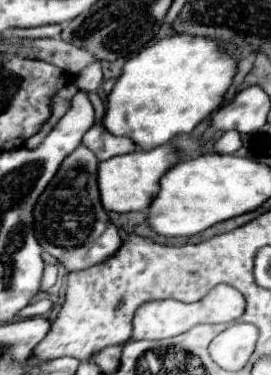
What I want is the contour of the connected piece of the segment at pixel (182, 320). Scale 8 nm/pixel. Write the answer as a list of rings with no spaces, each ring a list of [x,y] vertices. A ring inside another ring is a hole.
[[[216,286],[212,288],[202,300],[192,302],[192,304],[184,304],[180,300],[156,300],[156,302],[146,302],[144,306],[140,306],[132,318],[132,340],[138,338],[152,338],[152,340],[162,340],[162,338],[172,338],[178,336],[186,330],[190,330],[196,324],[230,324],[236,322],[242,314],[244,314],[244,306],[246,300],[244,296],[232,288],[232,286]]]

